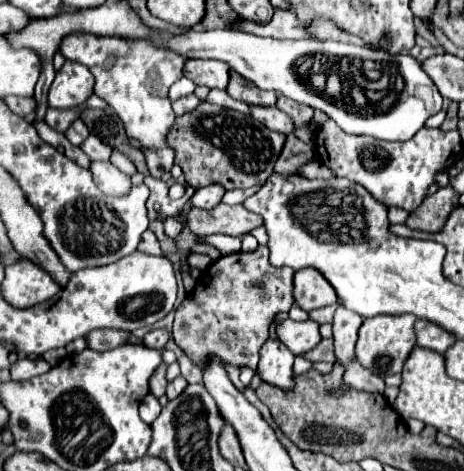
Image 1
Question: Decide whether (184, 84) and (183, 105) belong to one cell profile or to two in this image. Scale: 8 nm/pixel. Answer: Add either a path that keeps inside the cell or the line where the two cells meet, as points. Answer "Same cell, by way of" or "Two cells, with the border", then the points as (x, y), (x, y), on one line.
Two cells, with the border (171, 102), (176, 101), (176, 99), (179, 99), (180, 97), (185, 97), (186, 95), (194, 93)

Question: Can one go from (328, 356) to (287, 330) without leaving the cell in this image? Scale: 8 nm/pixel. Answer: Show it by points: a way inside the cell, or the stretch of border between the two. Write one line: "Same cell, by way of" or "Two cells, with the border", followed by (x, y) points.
Two cells, with the border (302, 356), (314, 349), (323, 339)

